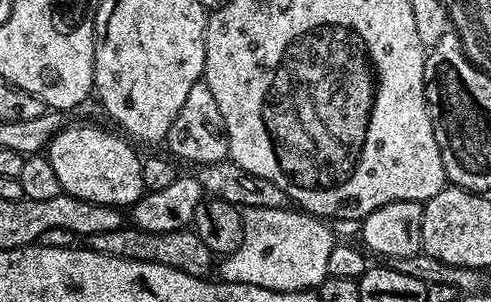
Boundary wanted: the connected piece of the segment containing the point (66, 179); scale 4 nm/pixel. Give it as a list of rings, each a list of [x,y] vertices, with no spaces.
[[[79,126],[76,130],[64,129],[51,139],[45,157],[53,164],[64,194],[116,208],[134,206],[145,193],[141,184],[141,158],[135,155],[136,147],[126,137],[115,134],[99,126]]]

